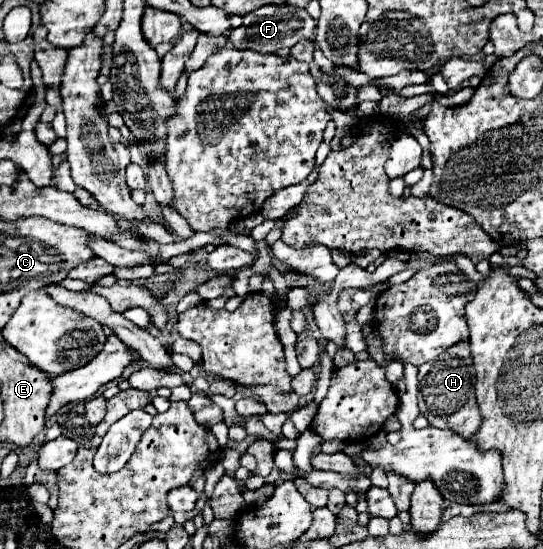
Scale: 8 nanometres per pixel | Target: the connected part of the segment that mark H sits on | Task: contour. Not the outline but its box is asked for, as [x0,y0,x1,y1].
[419,341,481,437]

